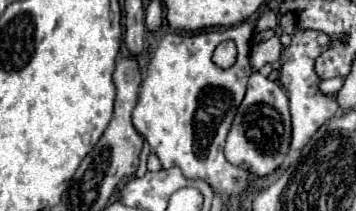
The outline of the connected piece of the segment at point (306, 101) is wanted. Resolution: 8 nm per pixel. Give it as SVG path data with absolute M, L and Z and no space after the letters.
M296 26L296 32L292 34L290 46L286 46L284 52L282 52L280 82L288 92L290 112L292 112L292 144L290 144L290 148L302 148L310 140L310 136L328 118L332 118L340 110L340 104L336 104L336 96L328 96L328 94L320 92L322 80L314 72L314 62L320 56L320 52L324 52L324 48L328 48L328 44L332 44L332 36L328 36L324 32L316 32L316 30Z

